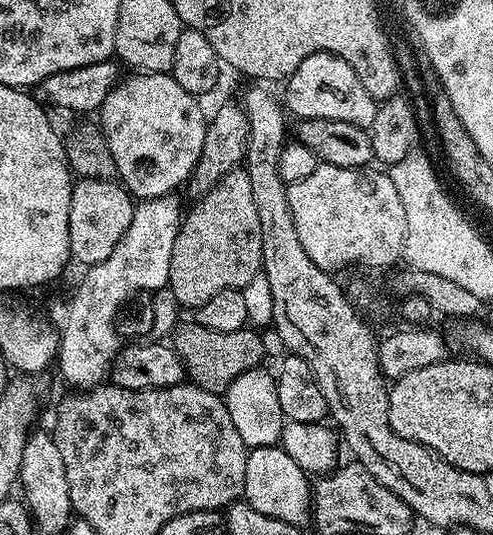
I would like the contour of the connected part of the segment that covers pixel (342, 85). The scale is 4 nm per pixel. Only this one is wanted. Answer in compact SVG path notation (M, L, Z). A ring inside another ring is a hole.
M314 53L309 55L309 59L305 59L301 63L301 67L297 67L297 71L293 71L293 75L287 78L285 88L287 88L285 109L292 118L295 116L295 119L304 121L341 119L341 123L353 123L364 127L369 127L375 118L377 103L369 95L369 91L365 91L365 87L361 87L361 79L357 79L357 71L353 71L353 67L349 67L349 63L345 63L345 59L341 59L336 53Z

